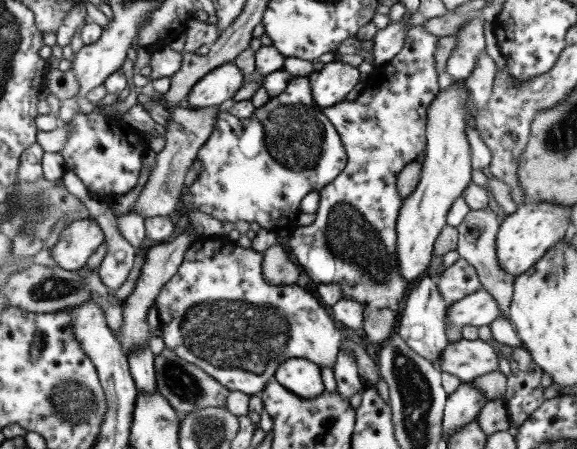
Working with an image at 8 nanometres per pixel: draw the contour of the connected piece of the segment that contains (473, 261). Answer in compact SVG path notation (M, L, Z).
M489 209L470 210L456 228L458 238L455 252L458 253L459 258L463 258L474 269L481 288L493 296L493 300L499 304L497 308L501 310L501 316L508 320L509 313L507 312L509 312L509 302L515 277L506 274L499 267L495 257L494 241L500 221Z

